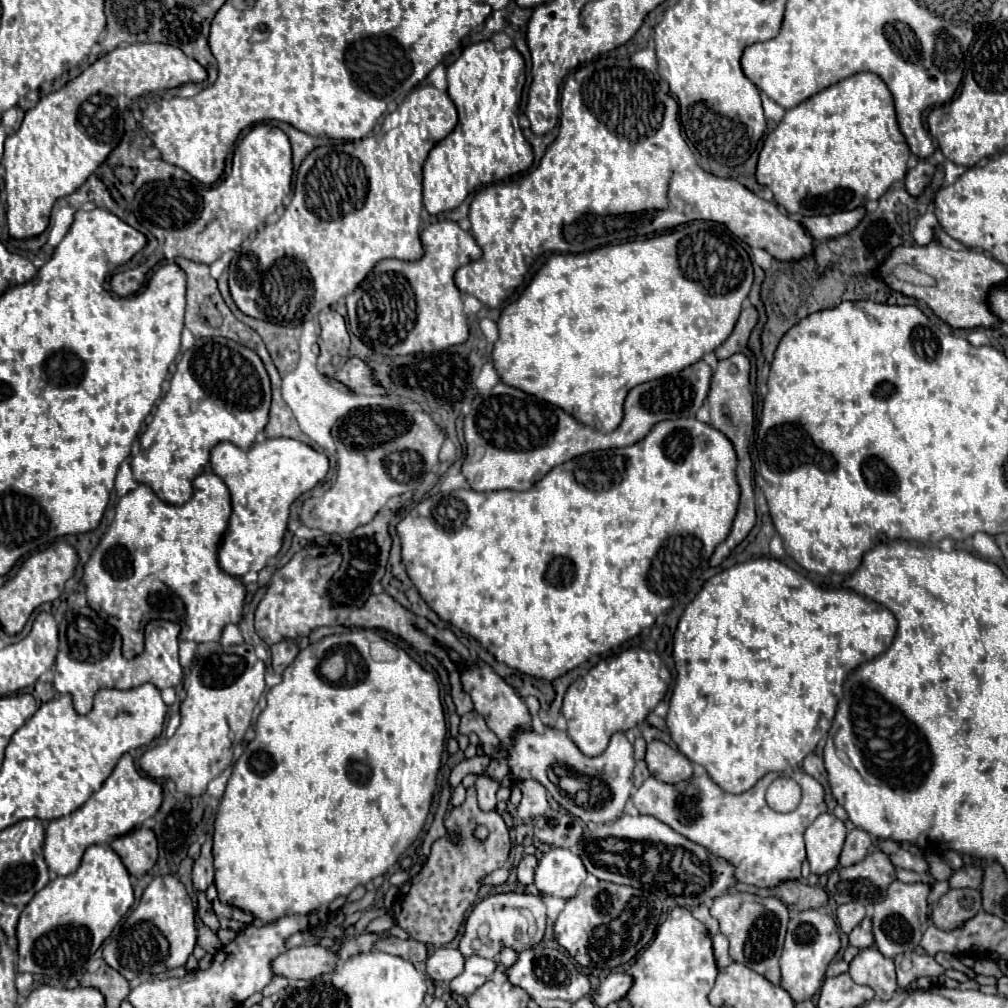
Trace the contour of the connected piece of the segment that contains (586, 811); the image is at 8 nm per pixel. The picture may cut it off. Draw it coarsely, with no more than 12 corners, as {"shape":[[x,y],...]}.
{"shape":[[517,732],[511,774],[583,822],[615,822],[635,791],[623,732],[585,756],[567,732]]}

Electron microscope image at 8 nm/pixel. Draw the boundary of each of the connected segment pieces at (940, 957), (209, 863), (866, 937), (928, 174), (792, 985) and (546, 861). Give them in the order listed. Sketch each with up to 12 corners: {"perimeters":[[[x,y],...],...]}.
{"perimeters":[[[939,952],[934,958],[945,970],[952,968],[976,976],[957,956]],[[211,836],[193,866],[193,884],[207,890],[213,882]],[[871,918],[861,920],[849,934],[851,946],[871,948],[873,922]],[[919,160],[905,176],[913,198],[925,192],[935,174],[933,162]],[[799,912],[779,958],[795,1002],[821,990],[841,948],[831,916]],[[551,848],[539,860],[535,886],[571,898],[587,870],[577,854]]]}

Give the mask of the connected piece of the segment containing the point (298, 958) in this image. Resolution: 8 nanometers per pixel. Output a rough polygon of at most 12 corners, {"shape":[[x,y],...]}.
{"shape":[[325,946],[291,948],[273,962],[289,980],[327,974],[339,962]]}

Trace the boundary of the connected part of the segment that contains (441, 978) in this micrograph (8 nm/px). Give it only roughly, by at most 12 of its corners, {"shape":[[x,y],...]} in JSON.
{"shape":[[439,948],[427,958],[435,982],[451,982],[465,970],[459,950]]}

